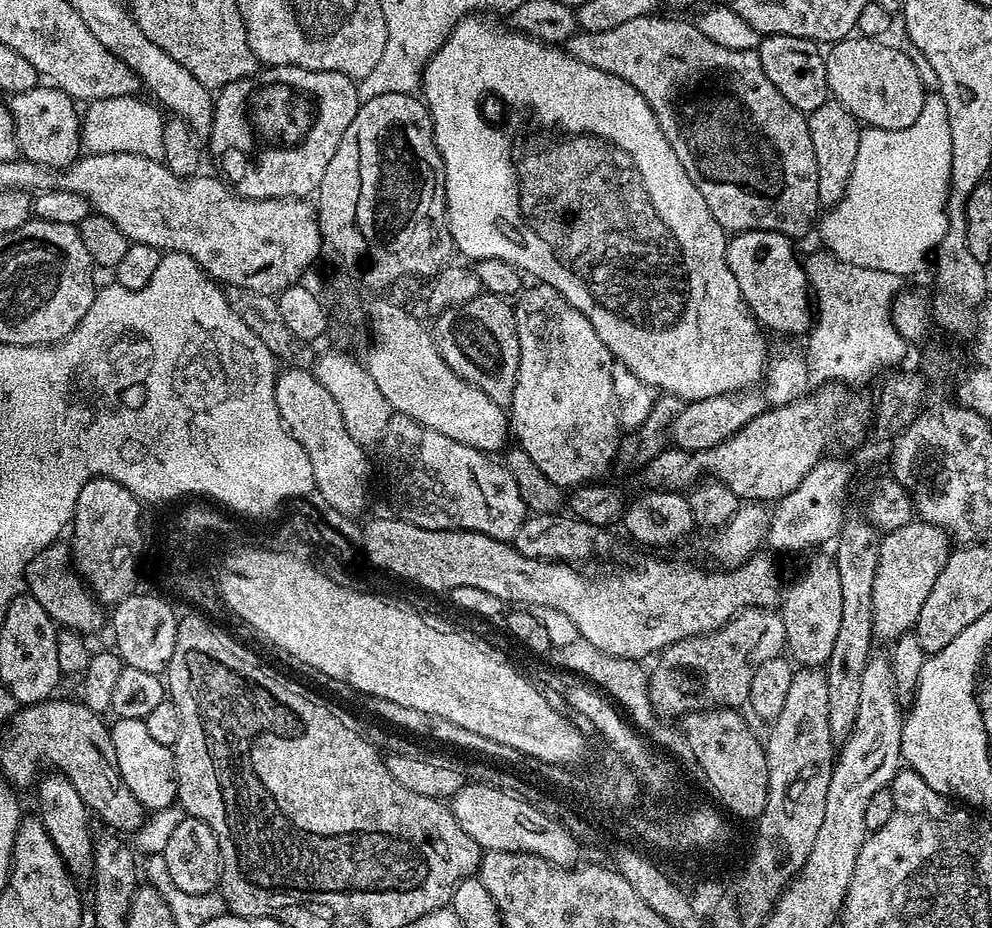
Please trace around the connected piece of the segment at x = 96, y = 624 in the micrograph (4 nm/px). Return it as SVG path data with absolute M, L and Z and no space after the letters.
M57 542L46 546L46 550L42 550L28 563L26 588L31 596L38 598L42 610L46 610L46 614L50 614L52 621L61 629L69 628L81 634L89 634L88 632L98 631L103 624L105 627L105 609L85 583L83 576L77 572L76 565L73 564L72 549L67 543Z

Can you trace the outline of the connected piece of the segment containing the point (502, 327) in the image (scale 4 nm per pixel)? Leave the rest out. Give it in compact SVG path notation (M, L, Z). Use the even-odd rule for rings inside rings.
M481 294L458 309L447 308L435 320L430 331L446 366L494 403L511 405L520 365L515 307L507 299Z

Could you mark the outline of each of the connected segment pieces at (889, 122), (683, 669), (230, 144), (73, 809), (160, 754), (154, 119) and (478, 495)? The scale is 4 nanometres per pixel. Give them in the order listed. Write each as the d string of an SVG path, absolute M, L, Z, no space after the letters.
M883 39L837 40L827 49L826 78L831 99L837 100L861 125L882 130L906 130L918 122L926 89L914 62Z
M744 608L718 630L674 642L655 657L656 665L647 673L653 709L660 718L683 718L689 712L707 712L710 708L743 709L759 664L781 655L785 648L786 630L779 611Z
M277 64L258 70L253 76L242 78L238 82L230 82L226 87L219 89L212 109L212 152L220 163L223 179L227 181L233 192L251 200L273 200L274 198L308 198L319 189L322 174L326 174L326 166L330 166L330 158L334 158L334 150L338 150L338 142L342 142L342 134L346 134L346 126L354 122L354 114L358 114L361 106L360 90L357 81L346 74L337 72L315 72L306 70L302 66Z
M55 770L49 771L49 773L49 776L41 775L34 788L36 800L40 803L38 818L42 822L46 834L50 834L50 842L54 842L62 862L68 867L69 874L73 878L91 877L92 849L94 847L93 817L88 811L86 802L82 802L82 794L78 794L78 790L74 790L70 781Z
M138 718L113 719L110 724L112 733L112 755L116 761L116 769L120 771L122 782L138 798L145 810L163 812L177 803L176 799L176 758L172 748L162 746L149 732L146 722Z
M119 96L91 101L90 106L85 107L88 109L84 108L82 112L83 147L92 154L121 152L160 160L164 155L162 130L166 116L155 103L147 104L146 101L140 99L136 96Z
M392 413L390 422L386 422L386 430L380 433L378 451L388 475L388 496L396 507L395 515L414 526L443 532L477 532L495 540L512 542L522 522L530 515L522 502L522 494L518 494L518 482L514 482L503 463L496 461L495 464L489 453L454 442L454 438L446 438L446 434L438 434L438 430L423 428L406 414Z

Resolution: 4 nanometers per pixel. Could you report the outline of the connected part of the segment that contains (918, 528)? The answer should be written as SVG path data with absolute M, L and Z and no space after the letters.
M919 518L906 526L898 526L898 530L883 533L878 574L874 578L872 635L877 641L893 642L915 629L918 614L922 614L922 605L926 603L930 590L934 590L934 582L938 582L938 574L942 574L942 566L946 566L949 551L948 533Z

